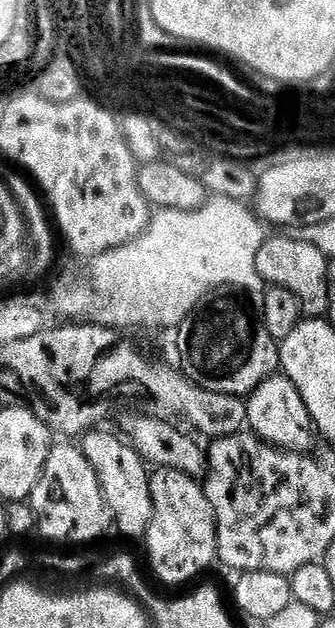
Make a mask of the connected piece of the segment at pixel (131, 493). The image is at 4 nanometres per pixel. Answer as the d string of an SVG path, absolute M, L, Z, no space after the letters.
M97 427L79 438L78 448L86 455L86 463L94 467L94 475L98 475L98 483L102 487L104 501L108 504L108 512L117 529L124 537L143 538L150 527L150 519L154 515L154 499L150 495L149 466L136 454L135 449L123 436L115 437L107 433L104 427Z

